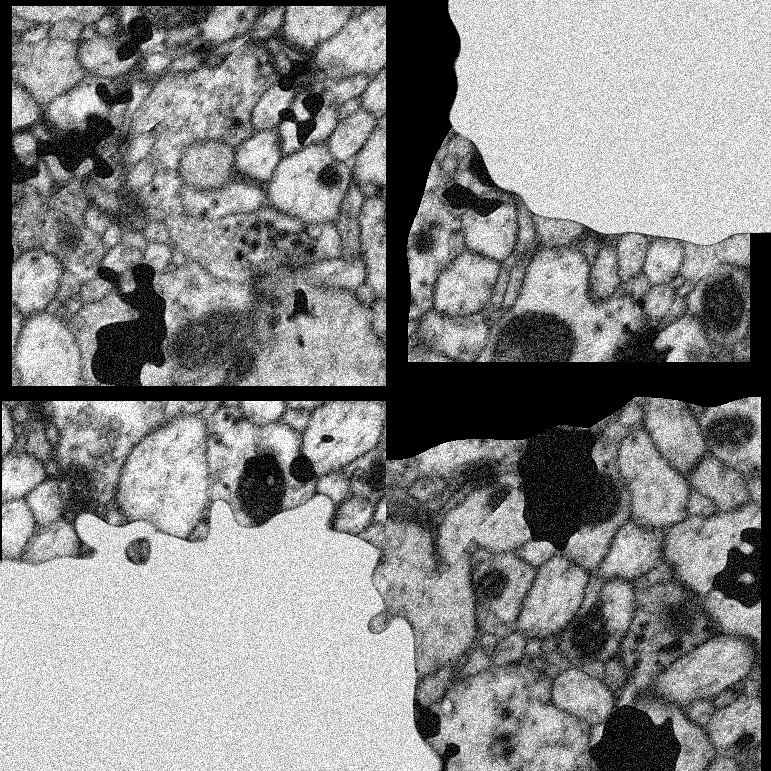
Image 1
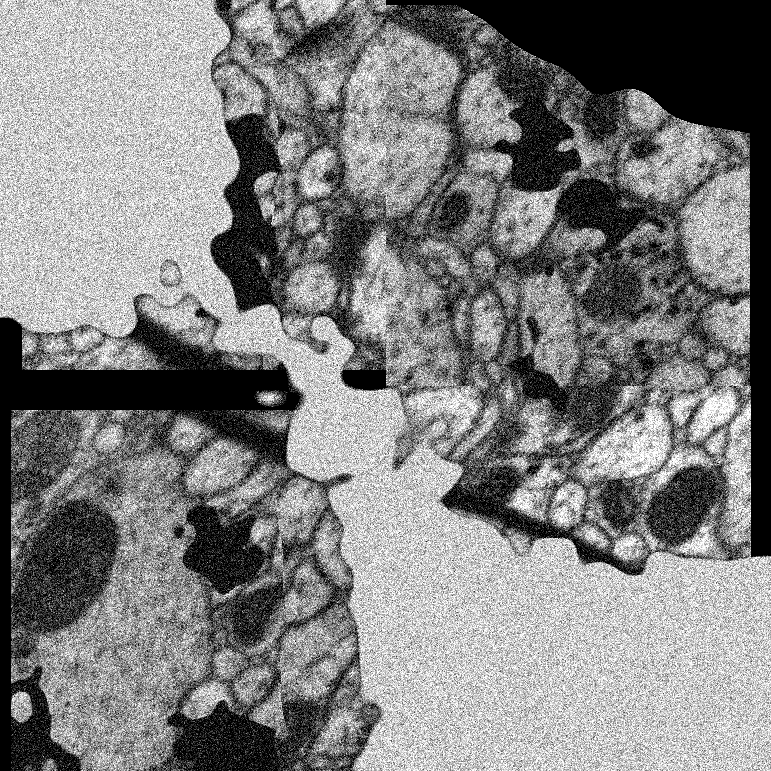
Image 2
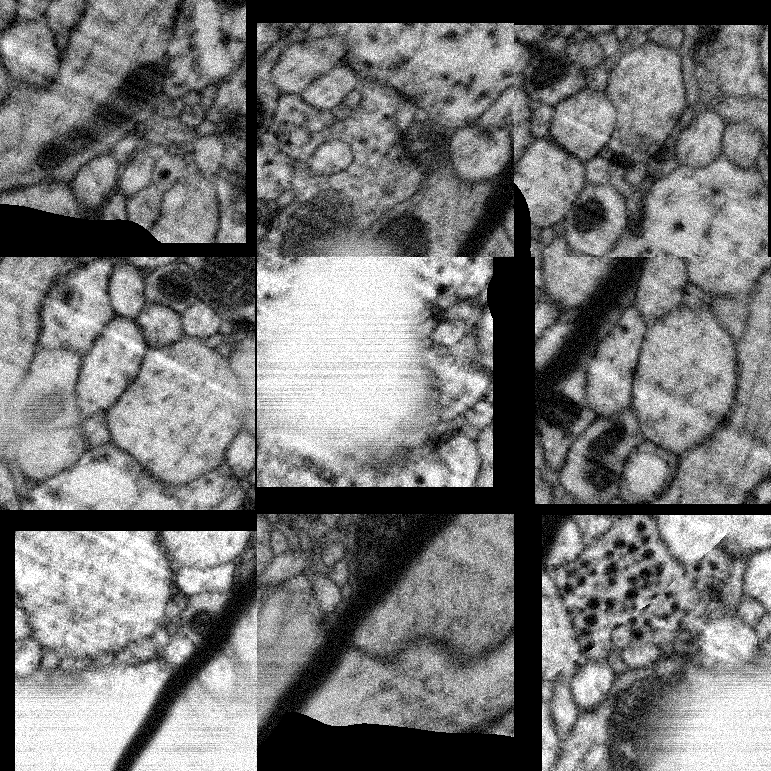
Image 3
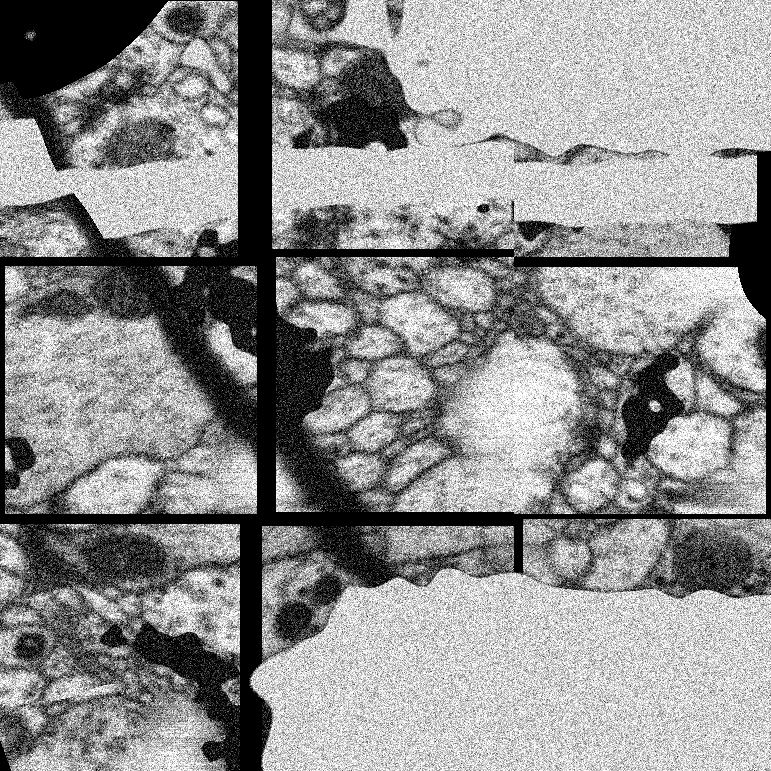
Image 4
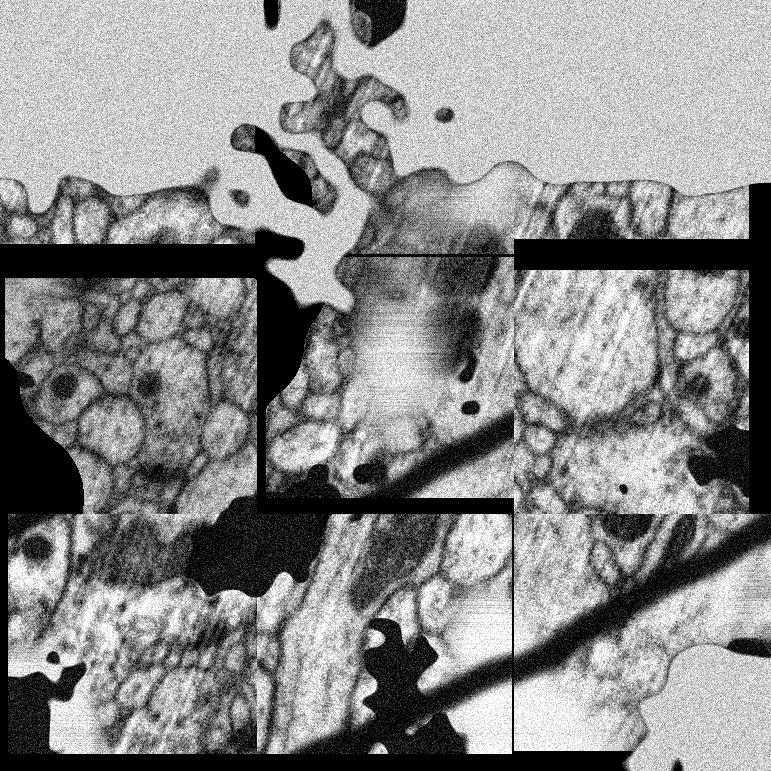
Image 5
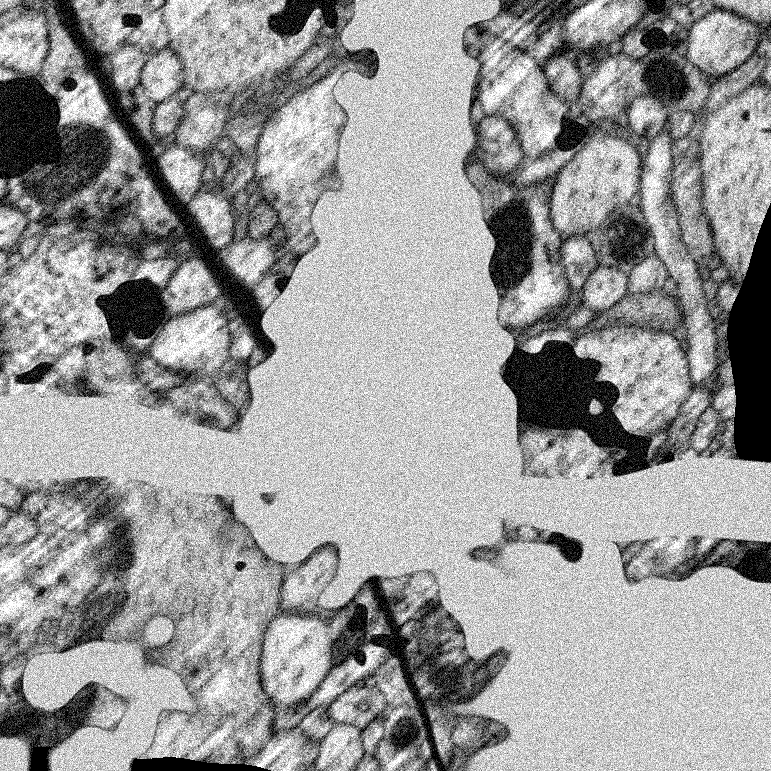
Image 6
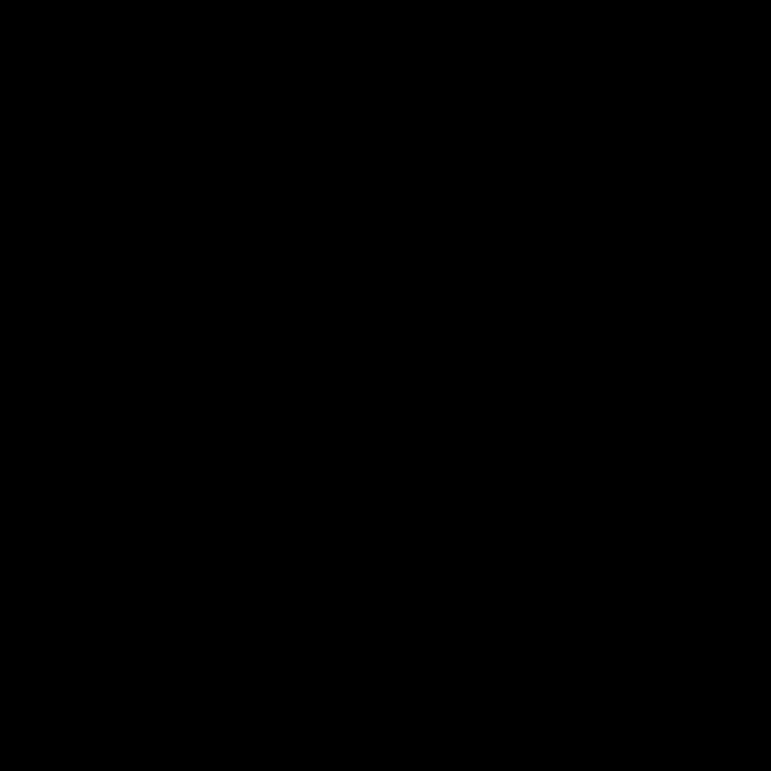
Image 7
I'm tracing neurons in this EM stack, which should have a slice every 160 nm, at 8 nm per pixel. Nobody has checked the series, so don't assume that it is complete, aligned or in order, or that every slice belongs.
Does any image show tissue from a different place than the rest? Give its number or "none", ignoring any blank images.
none

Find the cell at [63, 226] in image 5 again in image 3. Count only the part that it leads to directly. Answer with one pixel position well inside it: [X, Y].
[564, 712]

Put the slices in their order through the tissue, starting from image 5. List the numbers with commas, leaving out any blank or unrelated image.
5, 3, 2, 4, 6, 1

